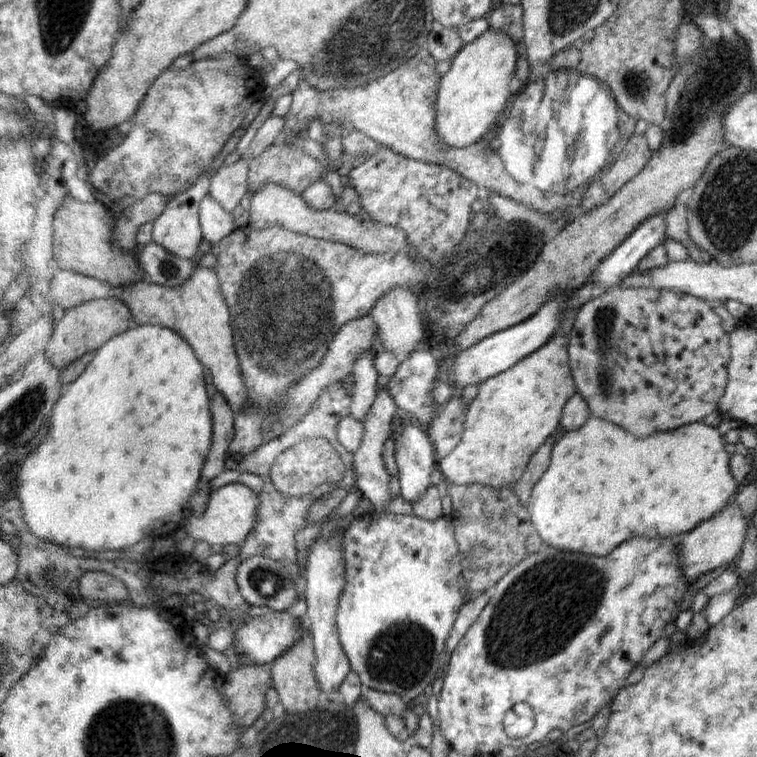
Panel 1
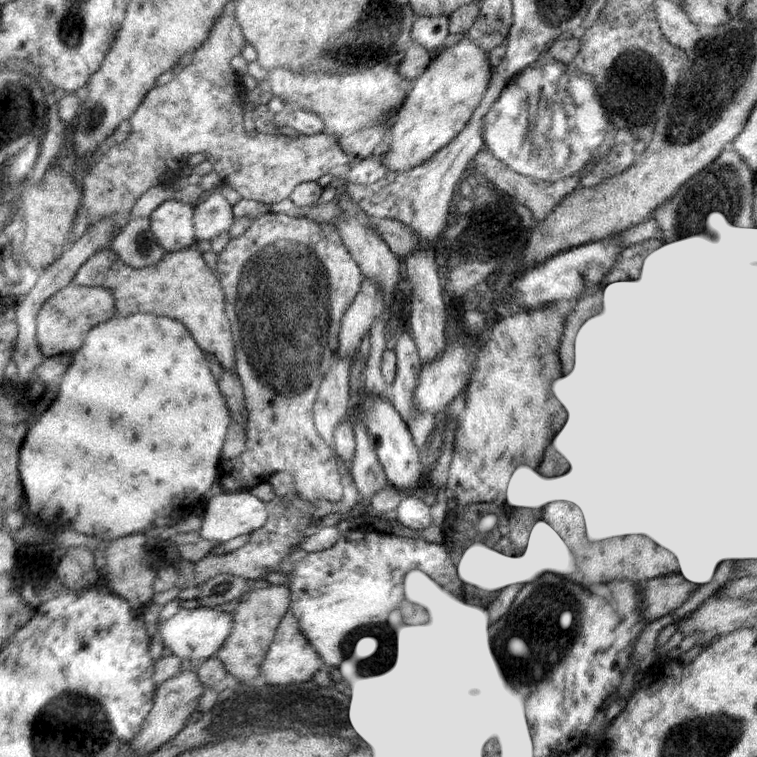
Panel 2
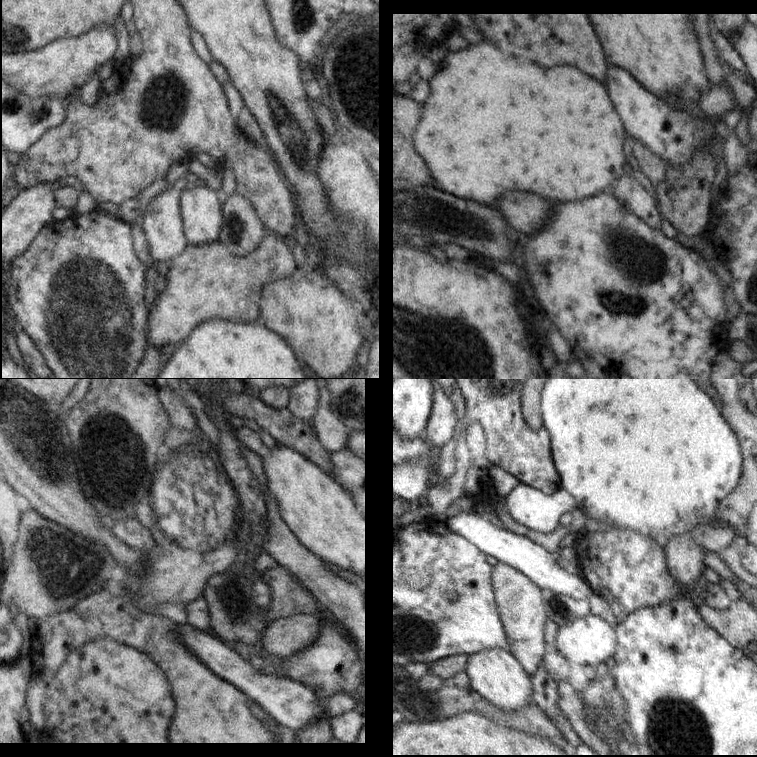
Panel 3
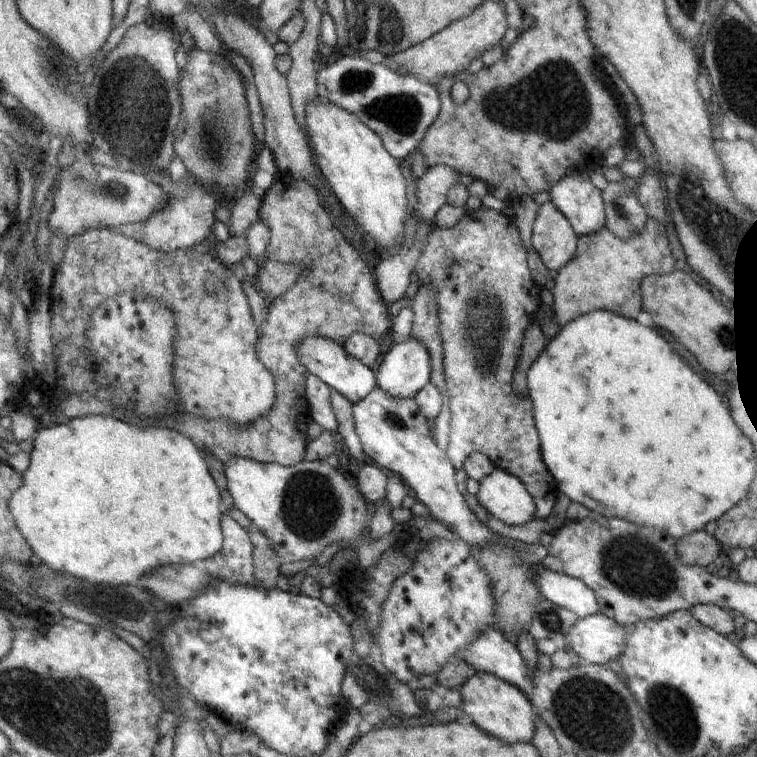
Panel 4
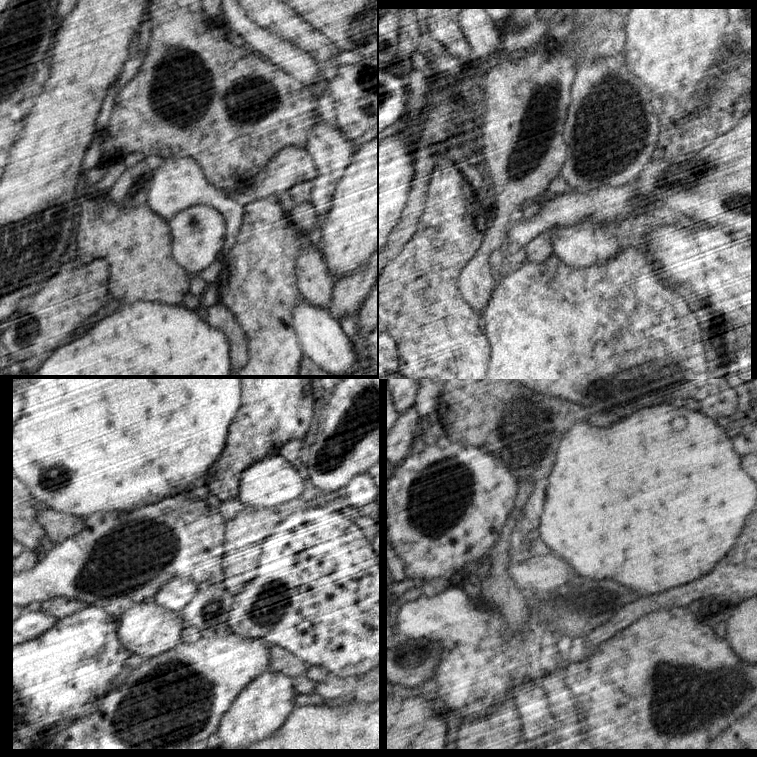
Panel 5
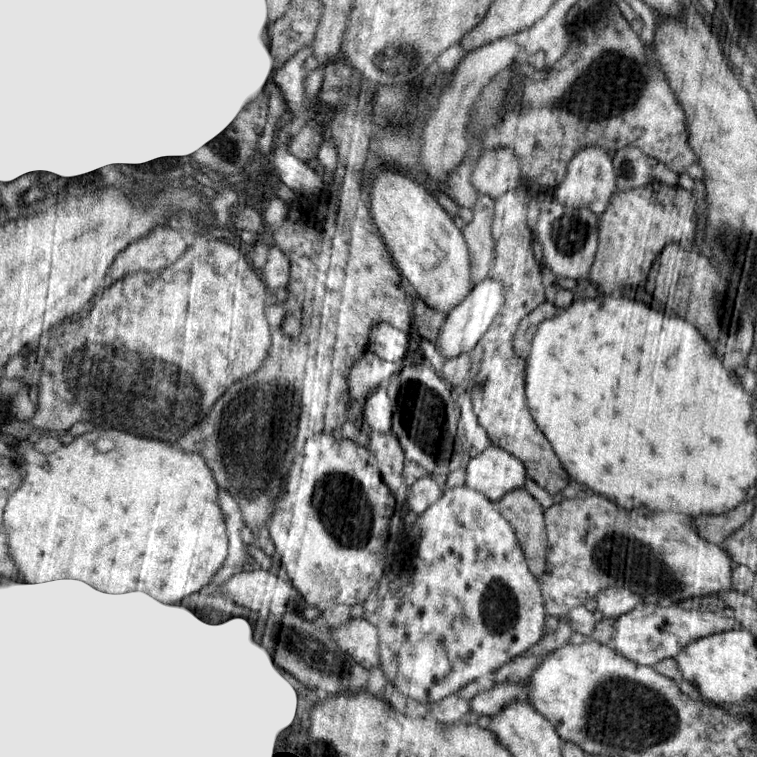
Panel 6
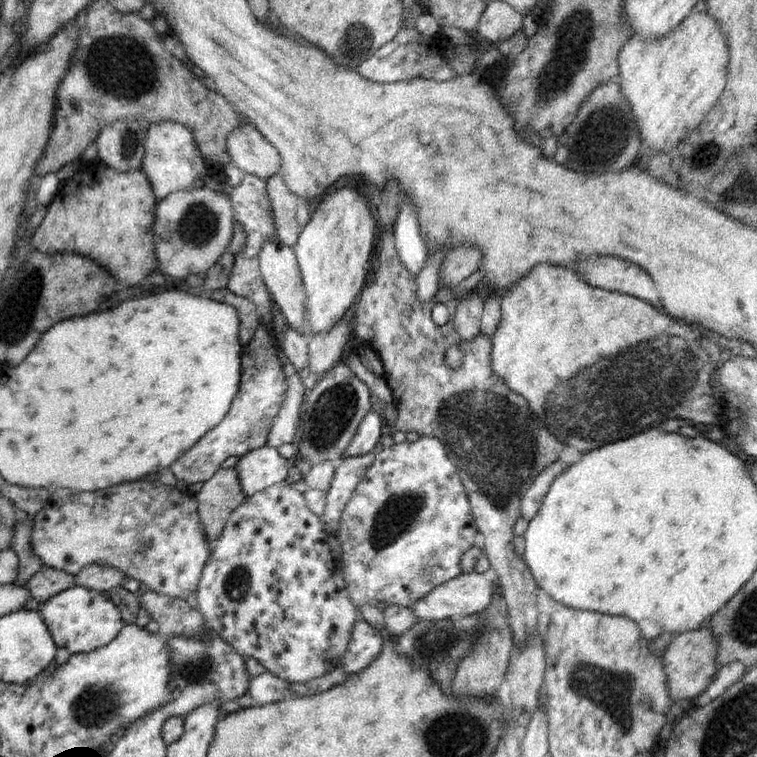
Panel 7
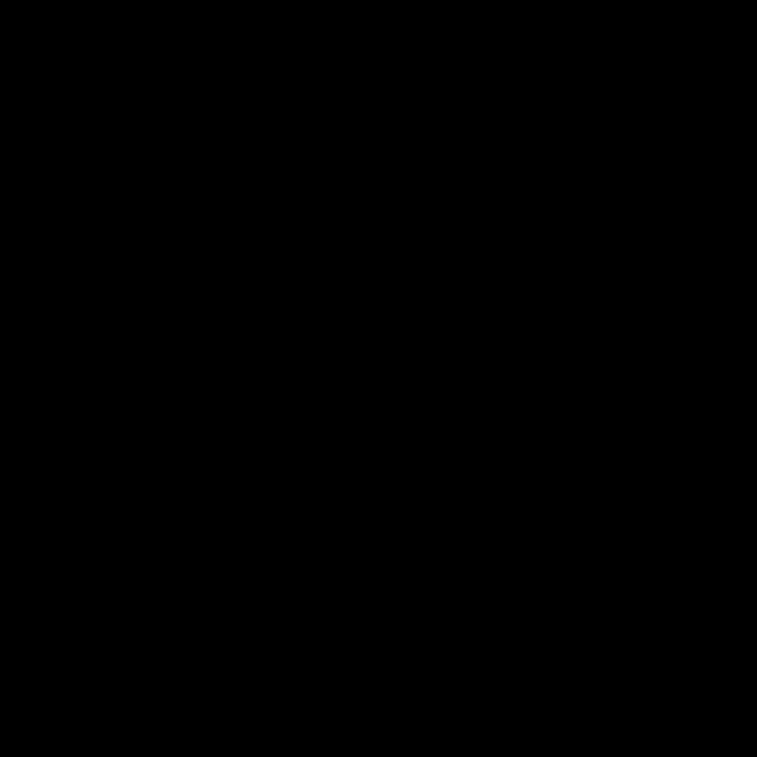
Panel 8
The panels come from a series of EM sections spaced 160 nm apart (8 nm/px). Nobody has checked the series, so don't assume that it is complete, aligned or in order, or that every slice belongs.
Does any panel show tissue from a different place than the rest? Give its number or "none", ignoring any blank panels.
none

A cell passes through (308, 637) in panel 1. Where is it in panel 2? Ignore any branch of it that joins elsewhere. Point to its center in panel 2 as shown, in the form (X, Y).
(256, 621)

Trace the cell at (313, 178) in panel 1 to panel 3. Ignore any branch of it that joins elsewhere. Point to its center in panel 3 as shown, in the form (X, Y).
(136, 129)

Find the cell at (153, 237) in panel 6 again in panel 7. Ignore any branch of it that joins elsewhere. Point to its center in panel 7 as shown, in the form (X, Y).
(612, 274)

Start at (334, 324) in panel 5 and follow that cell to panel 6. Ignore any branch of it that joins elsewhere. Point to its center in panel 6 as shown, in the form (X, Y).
(466, 323)

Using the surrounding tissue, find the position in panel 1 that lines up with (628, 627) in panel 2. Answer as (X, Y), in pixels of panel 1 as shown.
(632, 596)

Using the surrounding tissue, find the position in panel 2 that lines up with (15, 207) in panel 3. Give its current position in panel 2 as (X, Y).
(349, 198)

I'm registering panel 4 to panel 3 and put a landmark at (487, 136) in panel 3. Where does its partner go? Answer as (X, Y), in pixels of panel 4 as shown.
(84, 509)

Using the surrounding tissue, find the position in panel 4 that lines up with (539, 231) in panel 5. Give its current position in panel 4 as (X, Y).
(210, 223)

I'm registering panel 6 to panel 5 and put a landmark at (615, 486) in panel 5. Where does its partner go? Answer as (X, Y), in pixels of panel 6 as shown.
(149, 504)

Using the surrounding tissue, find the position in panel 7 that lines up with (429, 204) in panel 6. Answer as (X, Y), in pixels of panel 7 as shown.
(343, 197)

